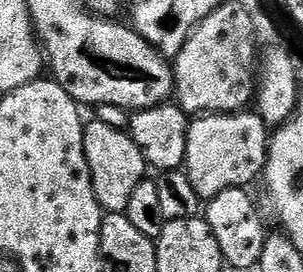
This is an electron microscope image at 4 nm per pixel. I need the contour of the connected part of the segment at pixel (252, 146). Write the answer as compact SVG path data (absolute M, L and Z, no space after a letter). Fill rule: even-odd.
M255 111L197 116L189 124L186 135L184 169L201 202L206 203L214 195L222 195L222 191L251 186L251 181L263 174L268 161L269 140L269 126Z

